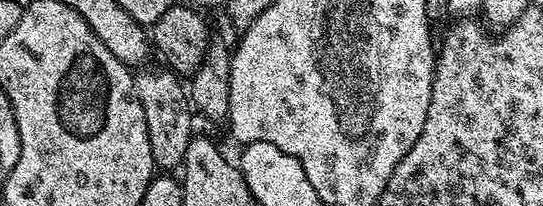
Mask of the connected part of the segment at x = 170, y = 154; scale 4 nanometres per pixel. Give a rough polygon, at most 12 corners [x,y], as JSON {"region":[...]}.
{"region":[[164,66],[133,85],[154,165],[180,169],[195,135],[182,77]]}

